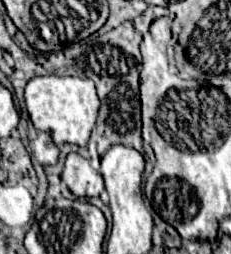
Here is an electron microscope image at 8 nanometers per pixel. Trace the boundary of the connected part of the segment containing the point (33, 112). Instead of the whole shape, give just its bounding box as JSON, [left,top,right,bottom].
[25,76,99,146]

